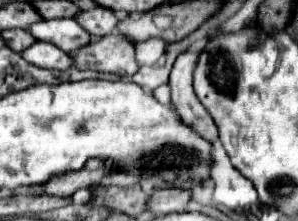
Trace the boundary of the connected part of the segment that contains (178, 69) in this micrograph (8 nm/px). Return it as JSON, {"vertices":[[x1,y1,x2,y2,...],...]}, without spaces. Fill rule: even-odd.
{"vertices":[[185,50,177,56,173,70,171,70,171,80,169,80,171,100,173,100,173,106,179,114,179,118,187,126,193,126,193,130,197,130,197,134,201,134,205,140,215,144,215,140,219,136,217,126,193,92,193,70,199,60,199,54,201,54,201,50,197,50,197,52]]}

